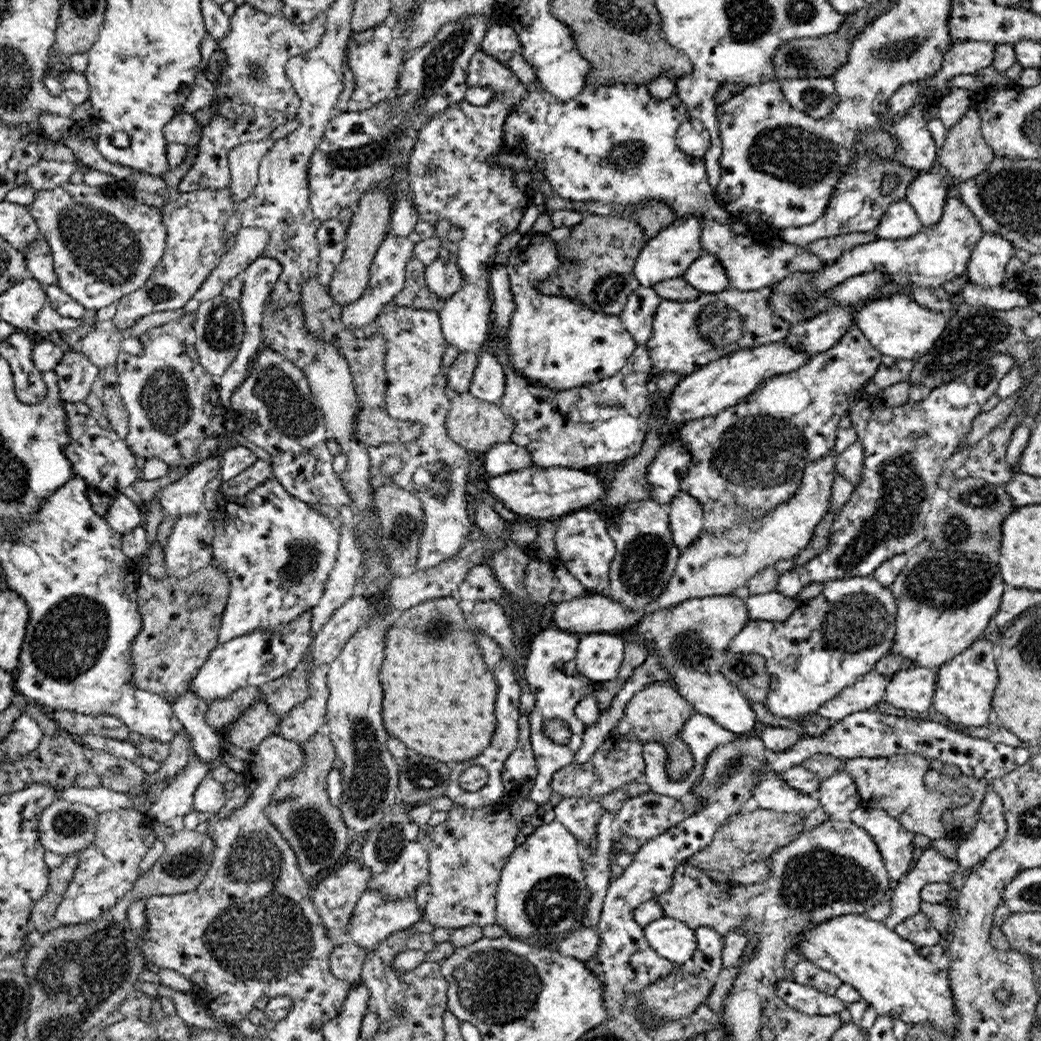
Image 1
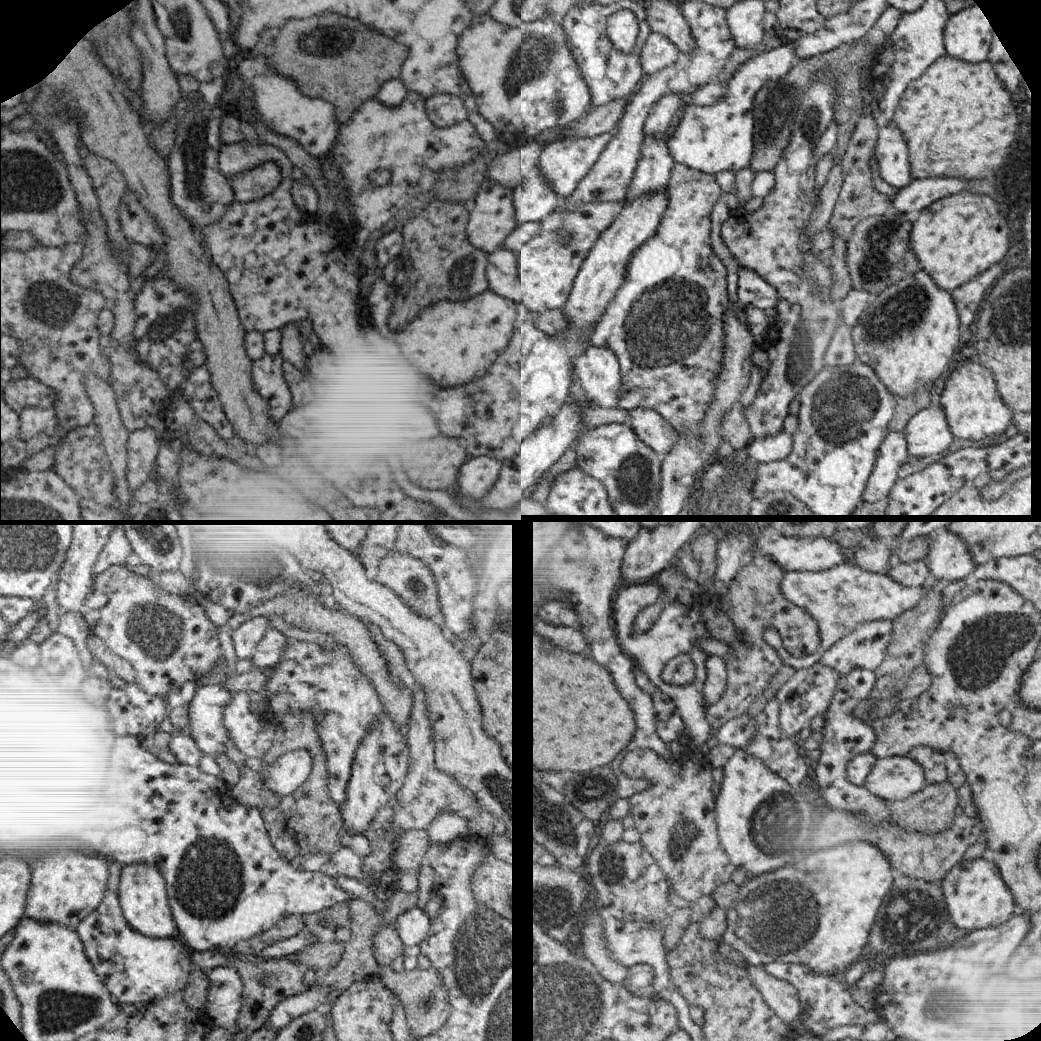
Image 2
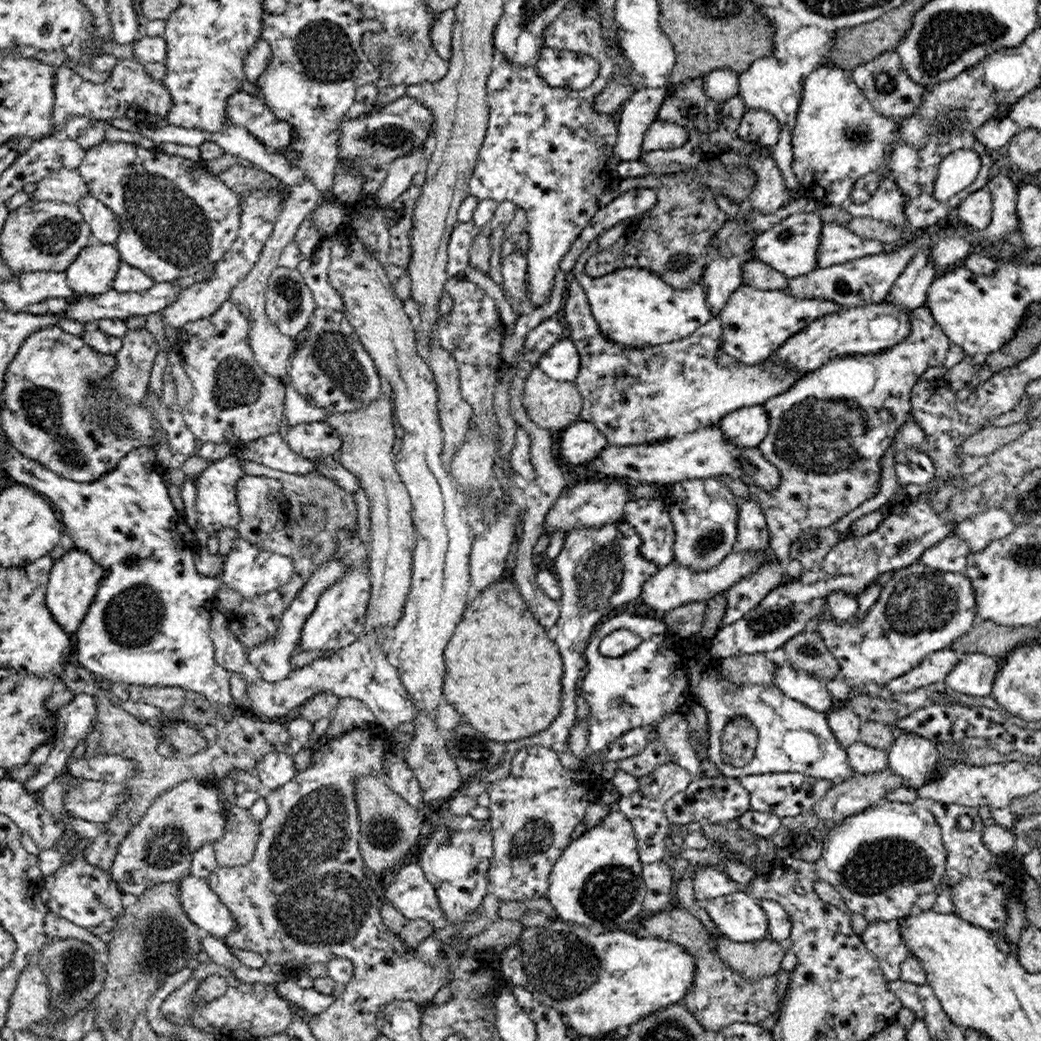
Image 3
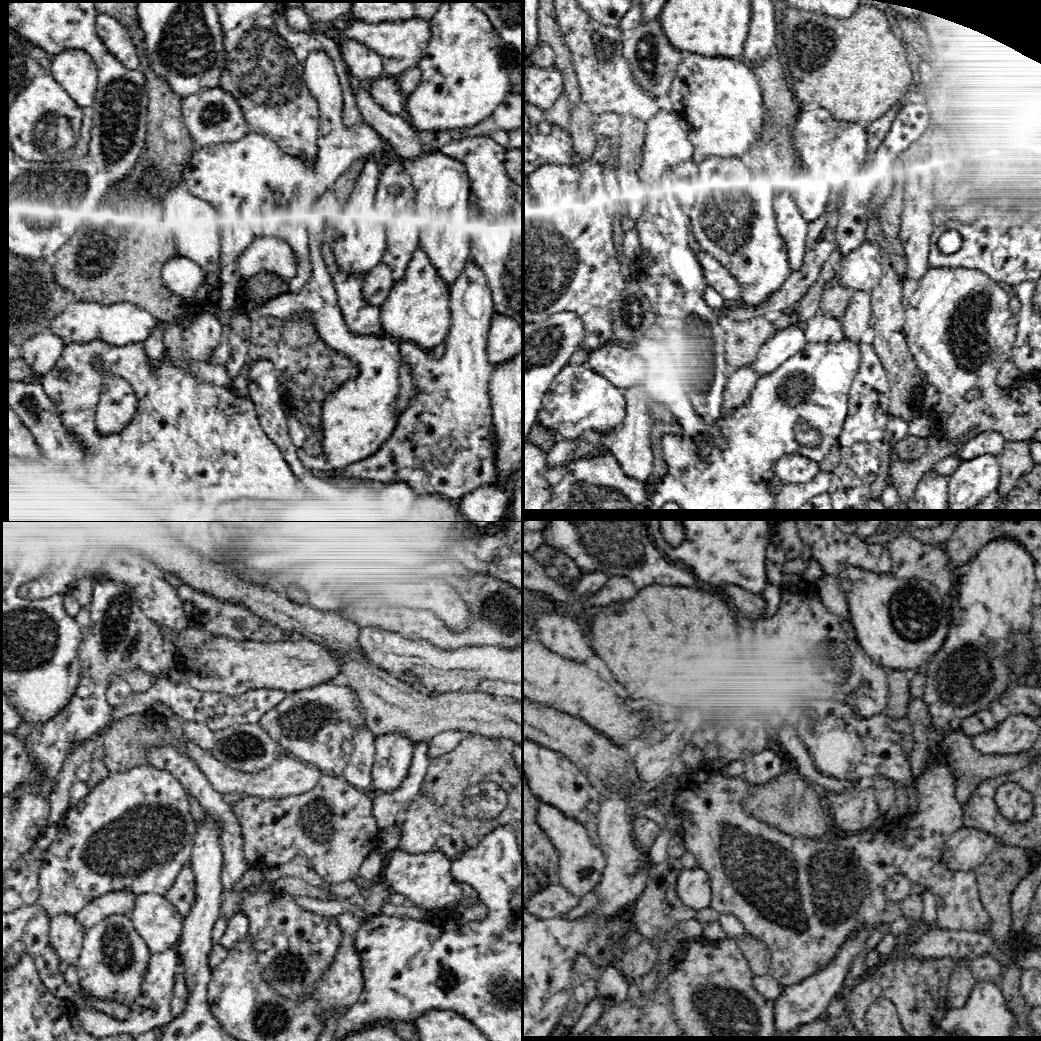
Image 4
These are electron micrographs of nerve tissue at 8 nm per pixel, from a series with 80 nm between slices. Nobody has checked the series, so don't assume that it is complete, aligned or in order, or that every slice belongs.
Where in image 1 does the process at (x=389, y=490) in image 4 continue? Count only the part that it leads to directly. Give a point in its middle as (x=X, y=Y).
(x=488, y=385)

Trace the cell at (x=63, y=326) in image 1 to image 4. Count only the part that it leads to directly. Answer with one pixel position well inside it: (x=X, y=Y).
(x=160, y=922)

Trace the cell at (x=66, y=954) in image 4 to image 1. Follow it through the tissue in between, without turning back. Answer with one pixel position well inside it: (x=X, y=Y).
(x=13, y=221)

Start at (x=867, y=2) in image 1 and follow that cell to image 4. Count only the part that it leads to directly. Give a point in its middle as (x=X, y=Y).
(x=111, y=30)

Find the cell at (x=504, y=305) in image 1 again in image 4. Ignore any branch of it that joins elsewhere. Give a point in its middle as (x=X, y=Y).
(x=443, y=445)

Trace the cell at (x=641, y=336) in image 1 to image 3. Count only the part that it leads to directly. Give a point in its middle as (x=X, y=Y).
(x=723, y=275)

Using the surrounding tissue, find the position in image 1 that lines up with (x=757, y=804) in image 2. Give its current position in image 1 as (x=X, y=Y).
(x=544, y=880)

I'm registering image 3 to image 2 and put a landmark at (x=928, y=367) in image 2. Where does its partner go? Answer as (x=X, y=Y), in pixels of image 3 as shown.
(x=1013, y=620)

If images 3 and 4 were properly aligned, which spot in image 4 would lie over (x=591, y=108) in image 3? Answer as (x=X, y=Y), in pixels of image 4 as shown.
(x=160, y=402)

